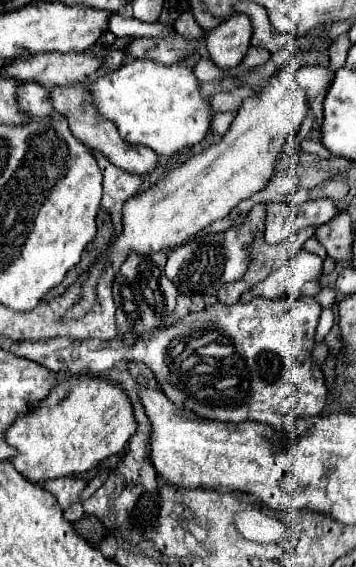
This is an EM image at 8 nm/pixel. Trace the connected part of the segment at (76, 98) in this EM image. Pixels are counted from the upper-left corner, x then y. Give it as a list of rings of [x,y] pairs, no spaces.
[[[65,86],[65,88],[53,88],[53,106],[59,114],[63,114],[71,124],[71,132],[73,136],[77,136],[77,140],[81,140],[85,146],[93,148],[93,150],[101,150],[115,166],[133,172],[133,174],[151,174],[157,166],[157,154],[141,144],[125,144],[125,140],[121,140],[117,128],[113,128],[113,124],[109,124],[109,120],[101,120],[101,116],[97,116],[97,108],[93,108],[93,100],[89,100],[89,92],[83,86]]]

